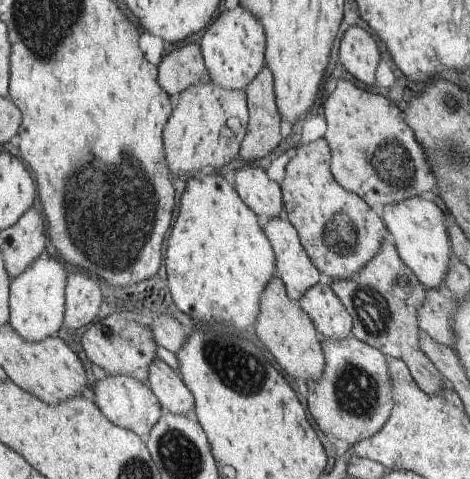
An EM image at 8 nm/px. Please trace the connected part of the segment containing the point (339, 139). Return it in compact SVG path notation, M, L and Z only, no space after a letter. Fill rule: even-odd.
M339 79L334 91L324 101L324 114L327 124L325 137L333 153L334 177L346 189L362 196L376 213L381 214L386 204L405 200L407 197L423 196L425 192L438 192L436 178L426 163L423 149L415 140L410 125L403 120L404 108L395 104L395 100L387 100L387 96L379 96L379 92L363 90L355 86L351 80Z

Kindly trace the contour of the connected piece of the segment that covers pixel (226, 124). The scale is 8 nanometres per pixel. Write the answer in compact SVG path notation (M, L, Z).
M213 80L199 83L187 88L185 92L175 98L174 111L168 120L164 131L164 143L166 144L166 155L173 176L182 174L186 179L199 174L205 170L217 170L221 166L227 166L240 156L242 142L248 133L250 108L248 94L244 90L226 89L215 84Z

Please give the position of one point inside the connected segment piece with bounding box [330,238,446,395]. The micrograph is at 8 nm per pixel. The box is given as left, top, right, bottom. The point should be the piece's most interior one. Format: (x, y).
(384, 296)

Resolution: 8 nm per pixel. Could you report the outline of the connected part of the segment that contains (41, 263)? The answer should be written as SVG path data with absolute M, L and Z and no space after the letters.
M52 253L38 256L16 276L10 288L10 323L25 340L39 342L56 335L66 320L66 284L70 275L63 262Z

